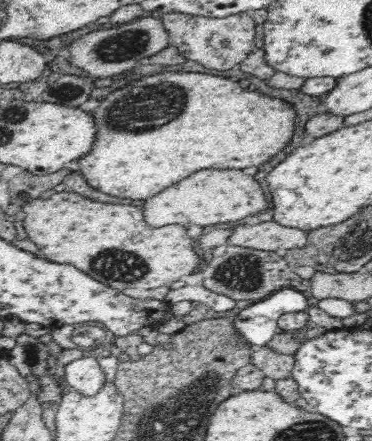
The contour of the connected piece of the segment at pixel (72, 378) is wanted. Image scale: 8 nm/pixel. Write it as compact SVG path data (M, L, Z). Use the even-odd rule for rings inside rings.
M84 353L64 367L65 384L70 390L80 392L83 396L95 396L105 386L107 378L99 363L99 357Z

